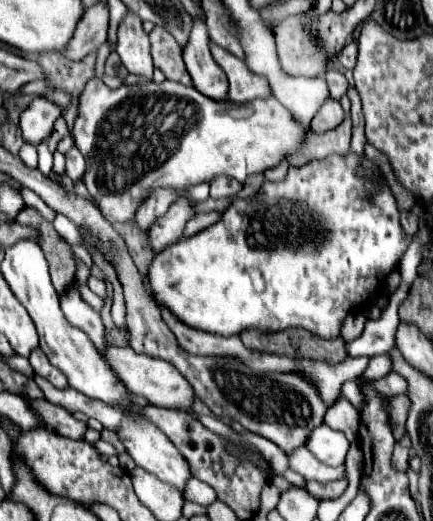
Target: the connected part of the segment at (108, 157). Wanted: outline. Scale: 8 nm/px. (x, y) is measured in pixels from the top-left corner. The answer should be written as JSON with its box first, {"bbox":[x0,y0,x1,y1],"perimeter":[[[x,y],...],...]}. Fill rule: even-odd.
{"bbox":[73,78,309,224],"perimeter":[[[93,78],[89,80],[89,84],[85,86],[83,94],[81,94],[81,100],[79,100],[79,118],[75,122],[75,128],[73,128],[73,134],[75,134],[75,146],[81,150],[81,154],[87,158],[87,174],[83,178],[91,198],[95,200],[95,204],[99,206],[99,210],[103,210],[103,216],[115,224],[115,222],[129,222],[137,208],[143,204],[143,200],[147,198],[147,194],[159,186],[171,186],[171,188],[187,188],[187,186],[195,186],[199,182],[209,182],[211,178],[219,176],[219,174],[227,174],[231,178],[237,178],[239,182],[245,182],[247,174],[263,174],[265,170],[269,168],[275,168],[279,162],[287,160],[289,156],[301,152],[303,144],[305,144],[305,136],[307,136],[309,128],[305,128],[303,124],[295,122],[293,114],[283,106],[279,104],[275,98],[257,98],[257,100],[251,100],[247,104],[235,104],[235,102],[211,102],[211,98],[203,98],[203,94],[199,94],[195,88],[189,88],[189,86],[183,86],[183,84],[177,84],[177,82],[171,82],[171,80],[165,80],[161,84],[155,84],[155,82],[149,82],[149,84],[139,84],[139,86],[121,86],[117,90],[111,90],[107,88],[99,78]]]}

